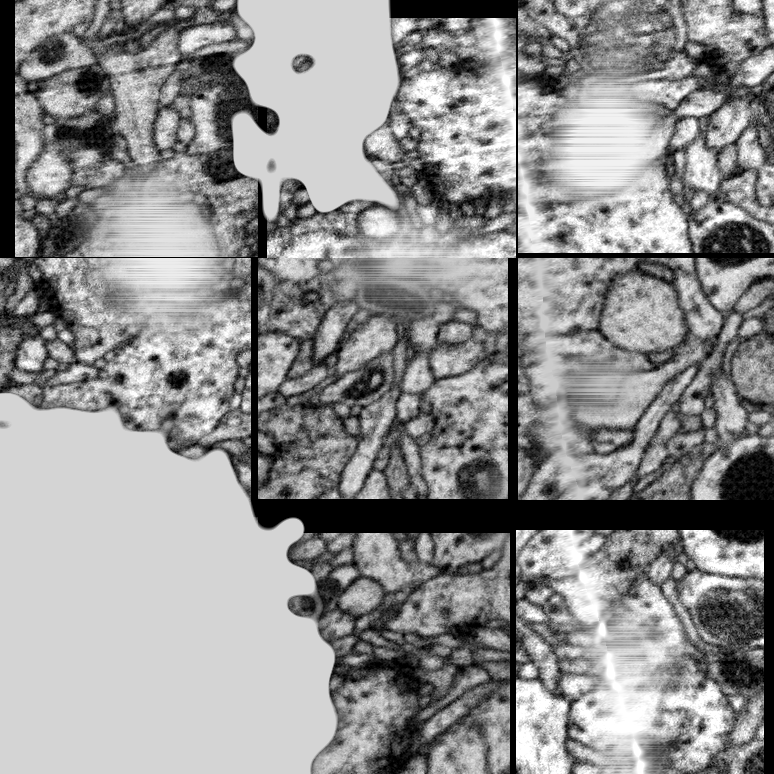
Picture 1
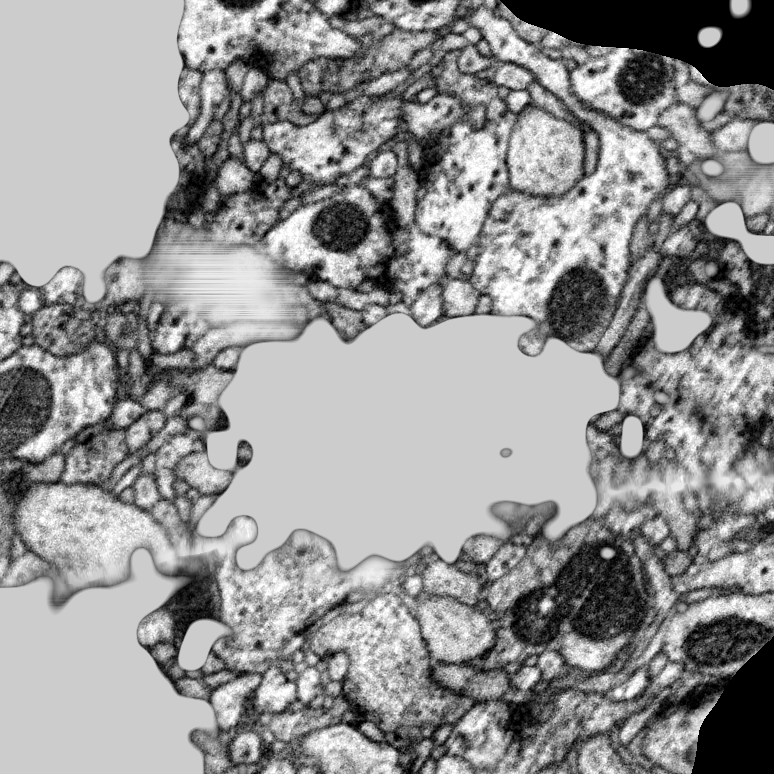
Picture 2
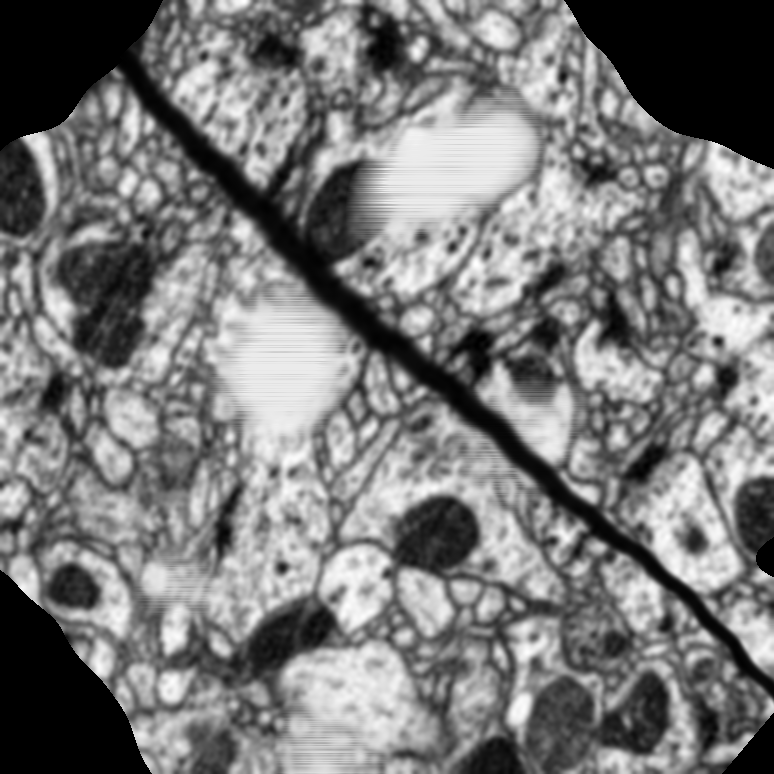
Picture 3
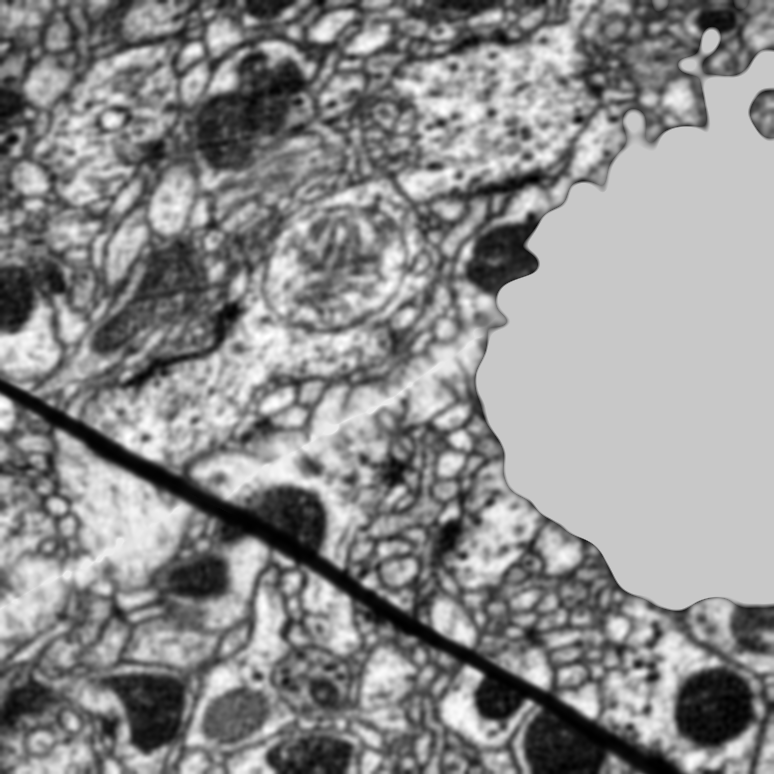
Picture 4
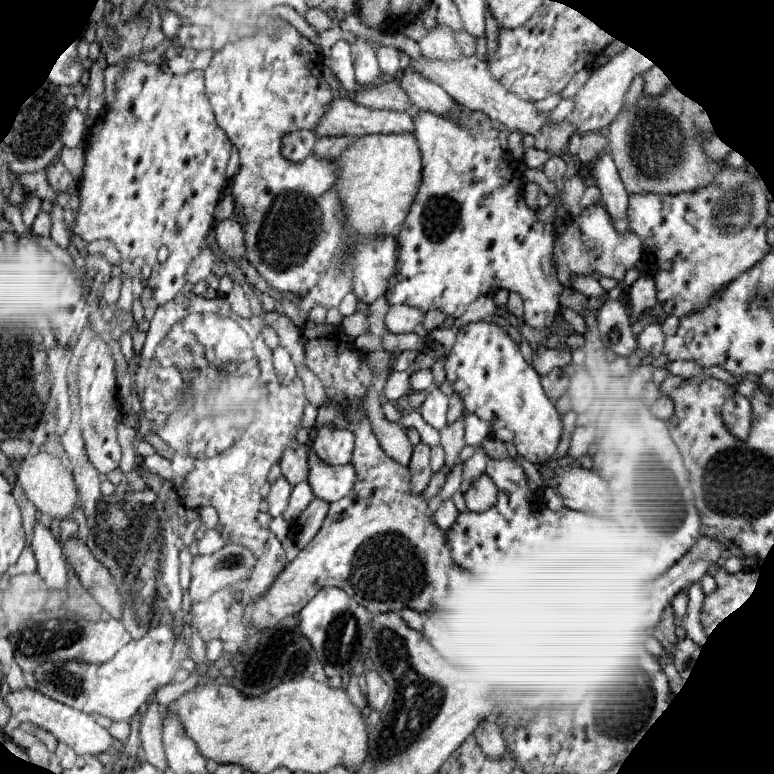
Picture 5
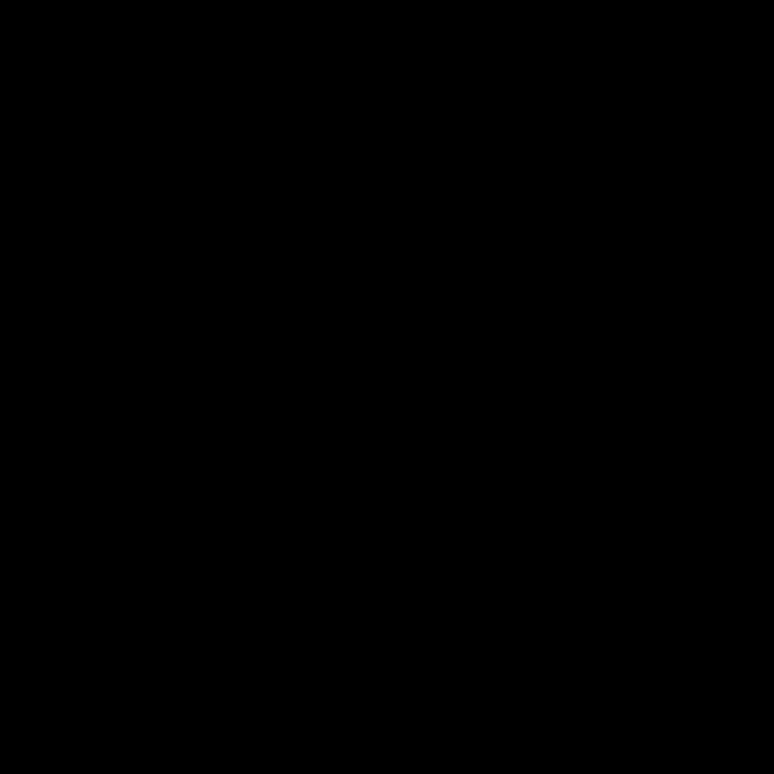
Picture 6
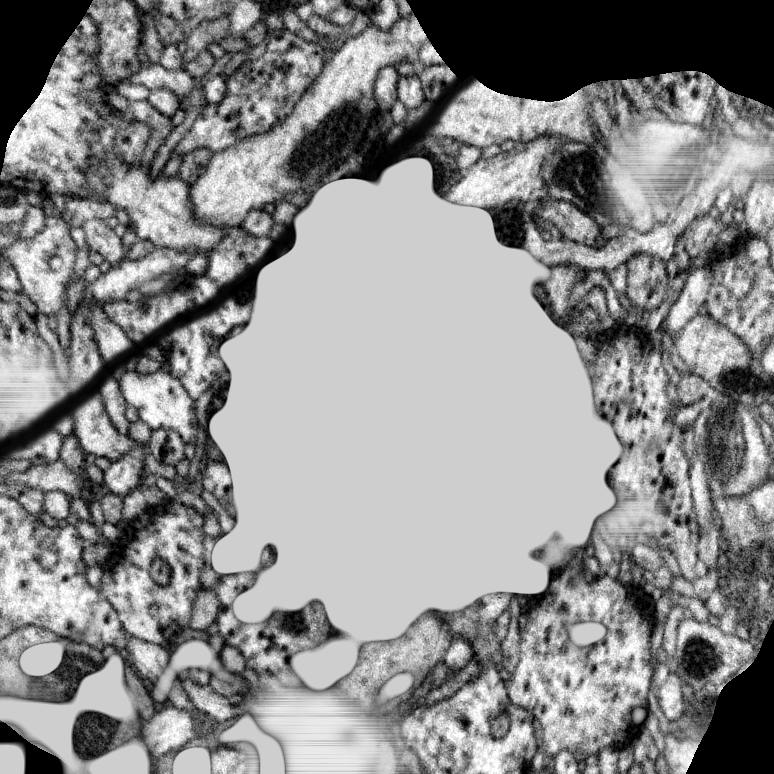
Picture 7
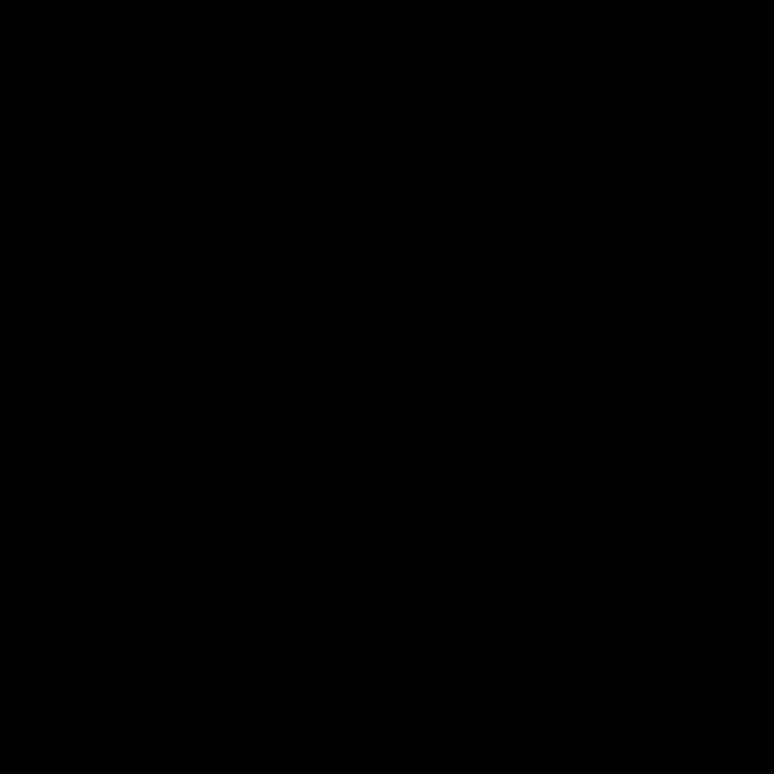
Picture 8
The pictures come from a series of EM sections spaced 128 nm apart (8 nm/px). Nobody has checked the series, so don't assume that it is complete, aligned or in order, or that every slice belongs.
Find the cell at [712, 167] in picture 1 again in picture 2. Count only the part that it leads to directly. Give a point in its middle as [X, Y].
[682, 122]

